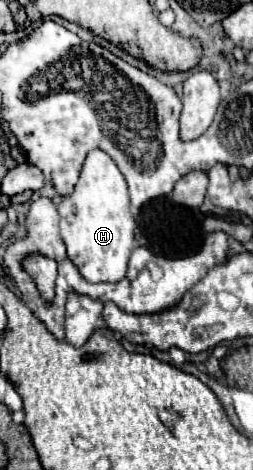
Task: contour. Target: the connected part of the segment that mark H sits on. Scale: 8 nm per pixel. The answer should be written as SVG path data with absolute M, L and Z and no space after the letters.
M100 149L86 155L74 193L60 203L62 239L68 245L68 257L90 283L122 281L128 259L134 249L134 217L130 213L130 197L126 179L114 165L112 157Z

